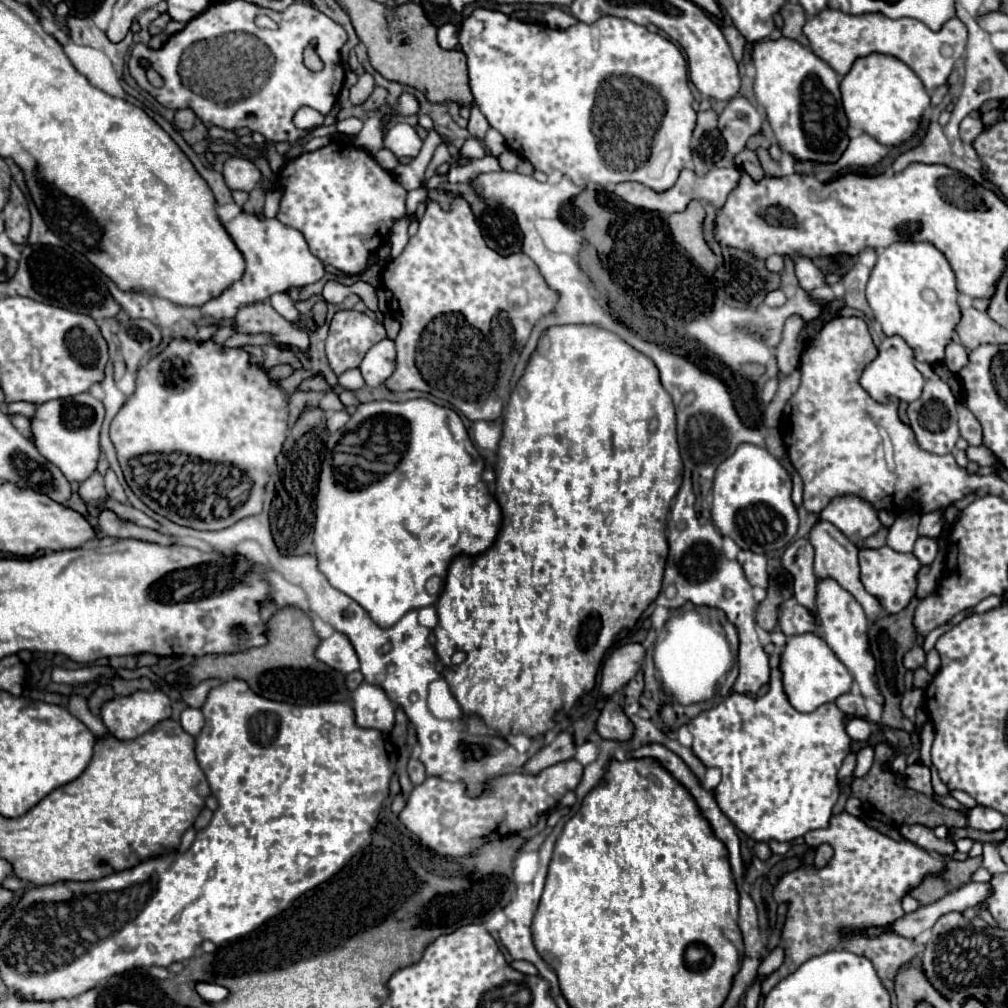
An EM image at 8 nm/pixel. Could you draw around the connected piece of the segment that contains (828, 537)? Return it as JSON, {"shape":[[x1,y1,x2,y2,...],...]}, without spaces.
{"shape":[[817,520,809,532,809,542,815,548,815,574,821,578,835,578,847,592,851,592,857,602,863,606,865,614,869,618,877,618,879,616,879,604,875,602,875,598,871,594,865,592,861,580,859,580,859,562,857,562,857,546,849,544,849,540,845,540,845,536,841,536,841,532,837,532,837,528,833,528,833,524,825,522,825,520]]}

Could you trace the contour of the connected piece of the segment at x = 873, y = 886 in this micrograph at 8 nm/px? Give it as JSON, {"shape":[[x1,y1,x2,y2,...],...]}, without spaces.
{"shape":[[841,812,831,816,829,828,819,828,807,832,804,842,810,847,828,843,833,847,834,855,829,864,821,870,807,868,799,872,785,874,773,890,775,902,787,902,787,918,781,932,781,946,785,950,785,962,779,970,767,976,761,984,761,994,767,996,785,976,793,974,805,960,825,954,829,950,845,948,849,952,869,958,881,980,893,980,899,966,909,962,913,956,921,954,923,946,913,940,883,934,873,940,853,934,843,936,843,930,861,930,865,926,885,926,901,918,905,912,901,908,901,898,909,888,917,886,927,874,941,874,943,862,937,856,931,856,927,850,903,840,895,842,889,836,869,828,857,816]]}

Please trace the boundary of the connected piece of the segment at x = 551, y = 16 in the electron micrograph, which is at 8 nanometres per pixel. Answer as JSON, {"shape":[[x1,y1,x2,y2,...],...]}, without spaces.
{"shape":[[551,8,545,12,543,16,543,22,549,26,549,28,569,28,573,24,577,24,577,18,561,8]]}

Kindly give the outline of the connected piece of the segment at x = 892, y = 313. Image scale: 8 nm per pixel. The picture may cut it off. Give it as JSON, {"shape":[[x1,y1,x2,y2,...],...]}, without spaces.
{"shape":[[895,242,885,248,877,264,871,272,867,282,867,302,879,320,885,334,901,336,915,352,919,362,939,364,945,358,945,348,951,342,951,336,957,328,957,320,961,320,961,310,957,304,957,288,955,288,955,274,947,262,947,258,929,242]]}

